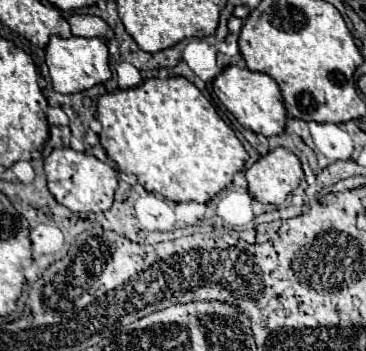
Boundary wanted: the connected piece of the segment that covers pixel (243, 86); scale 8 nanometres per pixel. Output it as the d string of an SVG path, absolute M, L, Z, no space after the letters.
M228 66L224 68L212 82L212 88L220 102L234 114L234 118L248 130L262 134L262 136L274 136L282 134L286 126L286 108L282 104L282 96L278 90L278 84L262 72L252 72L248 68Z

